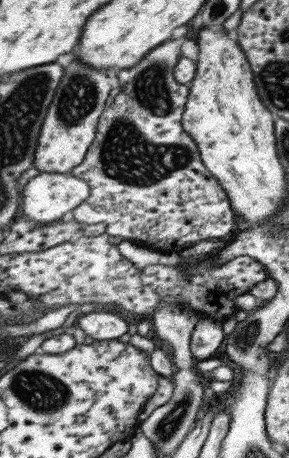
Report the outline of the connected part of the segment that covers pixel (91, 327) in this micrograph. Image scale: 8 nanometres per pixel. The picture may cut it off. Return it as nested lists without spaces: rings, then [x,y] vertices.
[[[108,311],[83,314],[77,320],[77,327],[93,340],[115,340],[127,332],[128,323]]]

